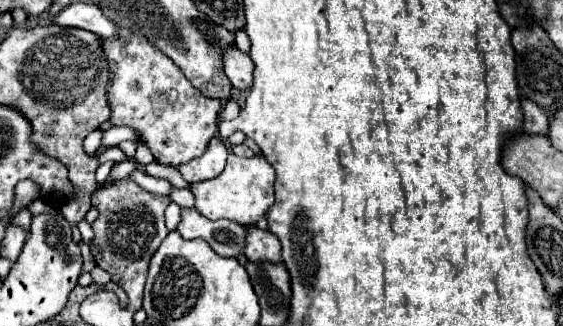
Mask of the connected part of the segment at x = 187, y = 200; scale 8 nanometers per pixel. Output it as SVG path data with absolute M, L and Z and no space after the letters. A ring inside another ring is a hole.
M171 189L171 199L179 205L179 207L193 207L195 199L191 195L189 189Z

